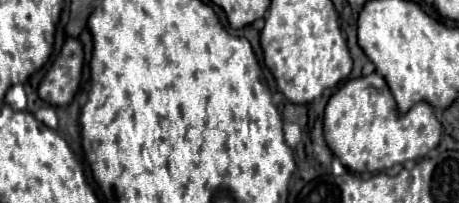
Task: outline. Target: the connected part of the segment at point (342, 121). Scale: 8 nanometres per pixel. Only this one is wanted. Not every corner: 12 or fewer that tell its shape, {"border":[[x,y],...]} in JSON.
{"border":[[379,73],[327,103],[329,149],[357,173],[417,161],[443,127],[397,111]]}

